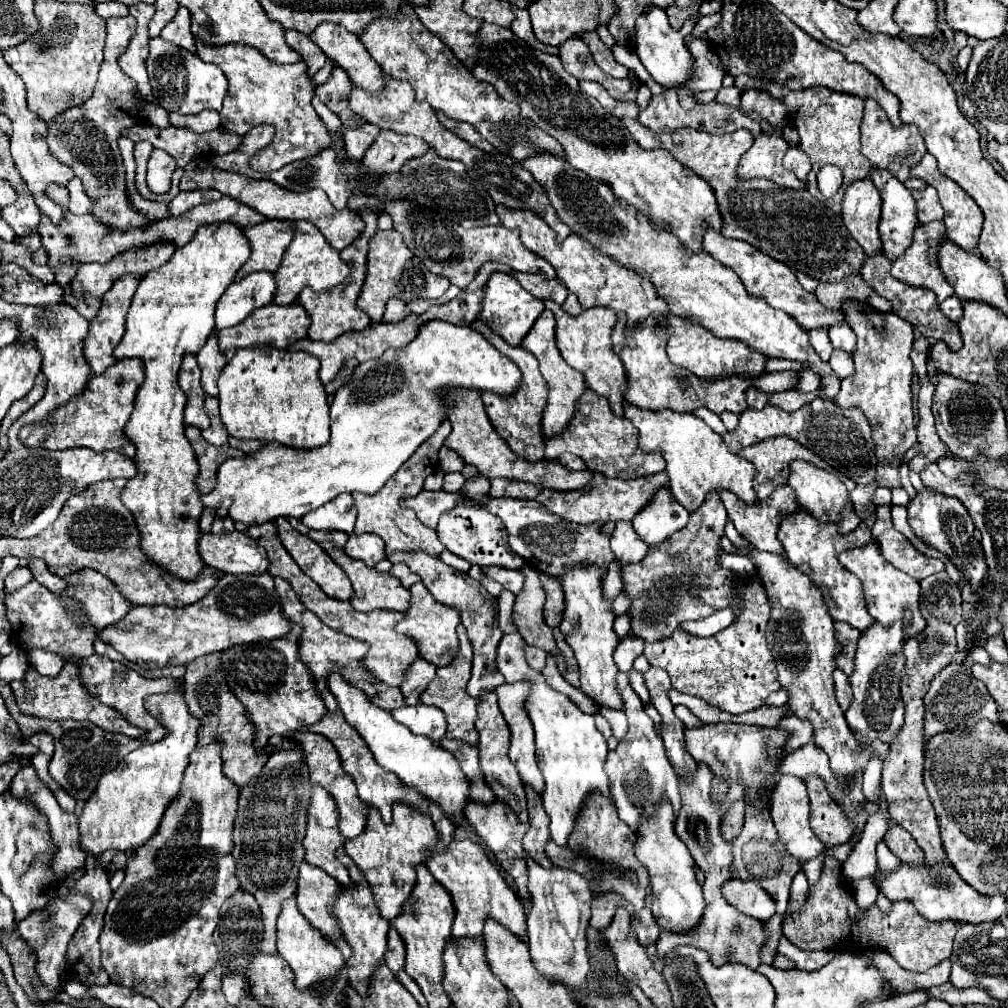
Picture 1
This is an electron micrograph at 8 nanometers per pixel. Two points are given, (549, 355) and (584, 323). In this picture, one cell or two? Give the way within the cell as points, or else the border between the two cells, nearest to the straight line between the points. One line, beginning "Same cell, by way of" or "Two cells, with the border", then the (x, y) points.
Two cells, with the border (546, 309), (553, 312), (556, 320), (556, 343), (561, 356), (563, 356), (569, 366), (583, 374), (588, 387)

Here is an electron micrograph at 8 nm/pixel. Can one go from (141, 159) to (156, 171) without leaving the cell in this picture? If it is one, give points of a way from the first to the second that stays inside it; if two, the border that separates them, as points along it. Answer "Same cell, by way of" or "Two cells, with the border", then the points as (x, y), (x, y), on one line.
Two cells, with the border (155, 149), (151, 153), (147, 166), (147, 184), (157, 194), (168, 192), (171, 184)

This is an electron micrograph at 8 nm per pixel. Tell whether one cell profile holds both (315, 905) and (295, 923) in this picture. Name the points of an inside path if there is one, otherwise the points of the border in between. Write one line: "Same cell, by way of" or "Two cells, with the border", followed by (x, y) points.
Two cells, with the border (296, 895), (296, 905), (299, 912), (327, 940), (332, 940), (336, 943), (337, 948), (339, 948), (346, 961)

